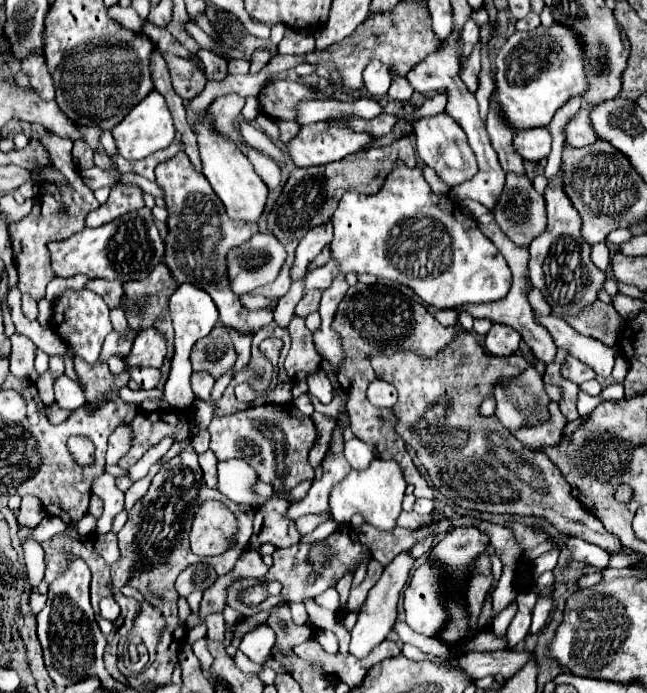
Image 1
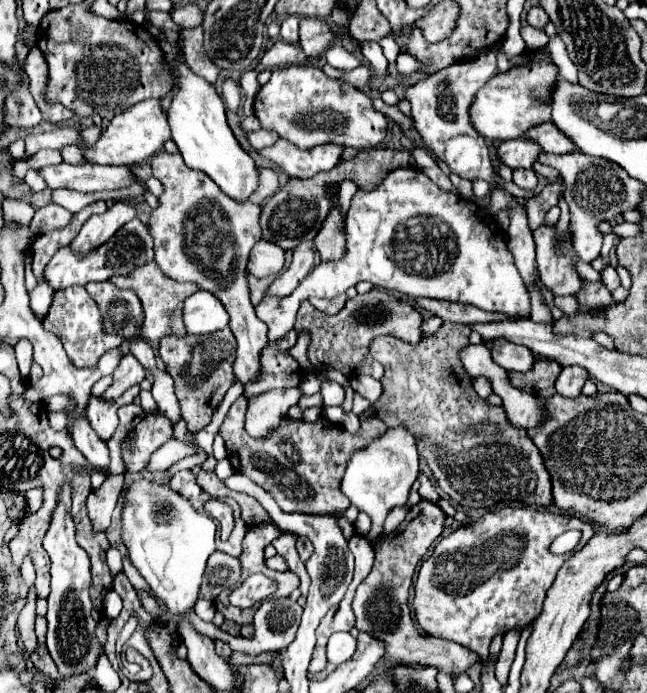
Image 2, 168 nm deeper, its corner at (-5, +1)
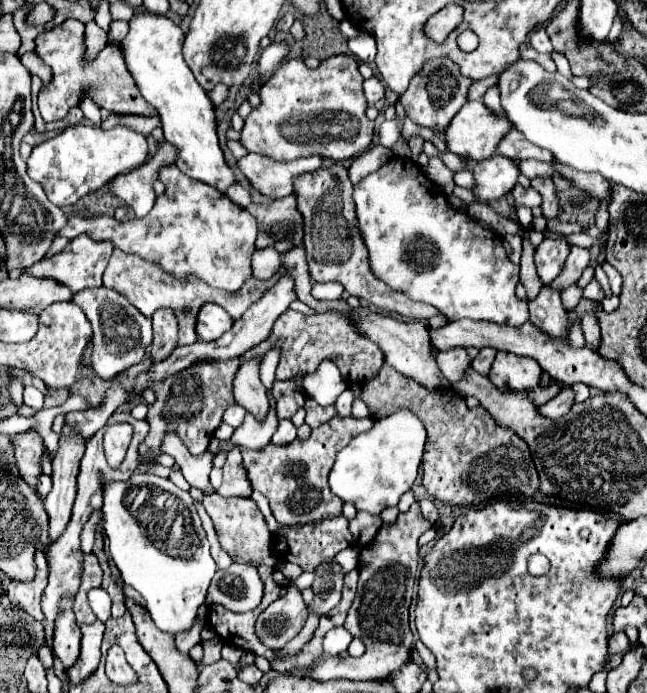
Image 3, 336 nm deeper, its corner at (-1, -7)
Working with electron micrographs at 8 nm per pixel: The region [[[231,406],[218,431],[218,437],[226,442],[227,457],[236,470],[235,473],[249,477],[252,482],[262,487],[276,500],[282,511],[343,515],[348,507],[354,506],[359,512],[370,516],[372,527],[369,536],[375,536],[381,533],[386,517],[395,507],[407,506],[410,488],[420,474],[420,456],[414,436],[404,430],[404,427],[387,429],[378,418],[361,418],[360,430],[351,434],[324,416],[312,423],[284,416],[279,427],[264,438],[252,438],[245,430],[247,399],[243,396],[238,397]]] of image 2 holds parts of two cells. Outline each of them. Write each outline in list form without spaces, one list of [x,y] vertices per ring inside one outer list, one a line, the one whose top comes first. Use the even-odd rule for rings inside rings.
[[[243,396],[238,397],[231,406],[223,421],[224,423],[219,428],[218,437],[221,437],[226,442],[227,457],[232,463],[232,467],[236,470],[235,473],[249,477],[252,482],[262,487],[264,491],[268,492],[276,500],[280,509],[286,513],[343,515],[344,512],[347,512],[351,504],[346,495],[342,493],[341,480],[346,472],[349,458],[356,451],[367,447],[368,444],[381,437],[383,432],[387,431],[383,421],[378,418],[361,418],[360,430],[357,430],[355,434],[351,434],[343,430],[341,425],[325,419],[324,416],[312,423],[284,416],[280,420],[279,427],[266,434],[264,438],[252,438],[245,430],[247,399]]]
[[[404,427],[387,429],[381,437],[349,458],[341,490],[351,506],[370,516],[372,527],[369,536],[381,533],[386,517],[395,507],[407,506],[410,488],[420,474],[419,458],[414,436]]]

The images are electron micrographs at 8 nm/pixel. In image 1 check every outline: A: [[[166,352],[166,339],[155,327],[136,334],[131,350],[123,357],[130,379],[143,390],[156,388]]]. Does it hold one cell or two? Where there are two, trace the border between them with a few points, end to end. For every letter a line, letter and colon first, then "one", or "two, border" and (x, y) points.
A: two, border (158, 369), (156, 367), (135, 366), (127, 370)

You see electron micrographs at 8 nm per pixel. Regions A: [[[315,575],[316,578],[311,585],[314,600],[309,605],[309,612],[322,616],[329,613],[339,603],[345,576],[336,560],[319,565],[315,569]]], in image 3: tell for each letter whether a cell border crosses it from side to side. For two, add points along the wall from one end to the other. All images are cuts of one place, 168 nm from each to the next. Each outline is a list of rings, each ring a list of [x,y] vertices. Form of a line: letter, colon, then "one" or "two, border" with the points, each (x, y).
A: one

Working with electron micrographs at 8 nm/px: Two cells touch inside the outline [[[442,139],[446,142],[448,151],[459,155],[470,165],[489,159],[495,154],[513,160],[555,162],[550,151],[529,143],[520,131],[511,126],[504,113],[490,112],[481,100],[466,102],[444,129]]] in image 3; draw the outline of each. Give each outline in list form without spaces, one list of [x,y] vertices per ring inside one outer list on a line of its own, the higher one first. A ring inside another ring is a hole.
[[[473,100],[466,102],[460,111],[454,115],[451,123],[448,123],[448,126],[444,129],[442,139],[446,142],[448,151],[459,155],[468,164],[473,165],[493,157],[500,140],[512,128],[513,126],[508,122],[504,113],[492,113],[481,100]]]
[[[512,128],[506,136],[500,140],[496,154],[513,160],[535,160],[542,162],[555,162],[550,151],[544,150],[537,145],[529,143],[521,135],[520,131]]]

